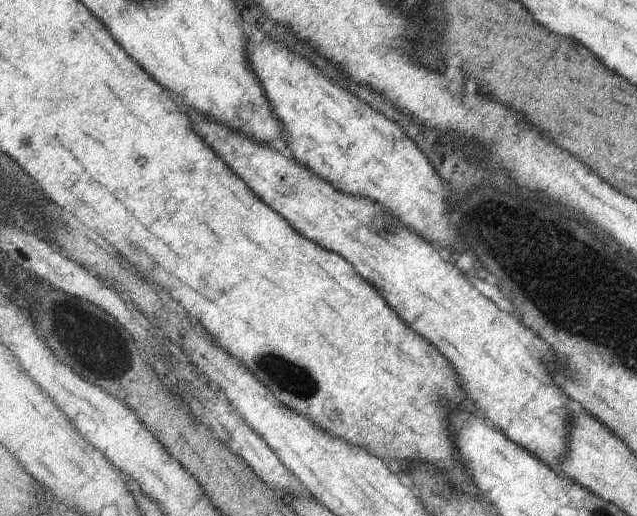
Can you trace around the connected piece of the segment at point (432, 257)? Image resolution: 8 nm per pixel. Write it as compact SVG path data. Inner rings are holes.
M190 111L192 123L209 146L248 181L259 197L272 209L285 217L294 229L304 237L315 241L324 249L345 257L356 271L383 295L399 316L422 337L431 341L460 374L461 384L476 409L496 423L512 441L535 454L544 464L560 472L560 467L571 453L571 432L575 419L575 406L565 391L558 385L556 375L561 363L557 361L555 349L546 343L533 329L530 329L518 316L503 311L485 297L464 277L464 273L442 259L442 255L420 235L408 229L398 217L374 200L353 196L336 189L330 182L302 165L280 147L272 147L258 142L247 135L238 133L222 125L203 113Z

